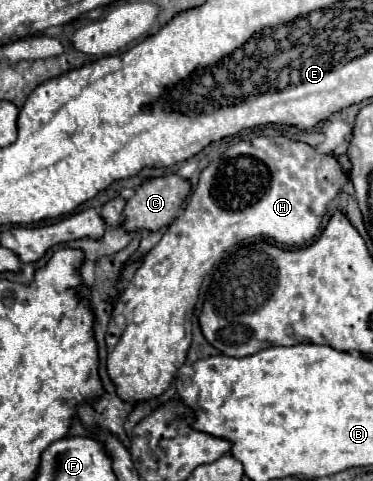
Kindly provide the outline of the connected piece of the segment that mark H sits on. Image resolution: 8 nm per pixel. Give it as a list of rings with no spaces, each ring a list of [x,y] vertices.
[[[255,137],[255,139],[249,139],[249,141],[239,141],[239,143],[231,145],[225,155],[221,155],[215,161],[211,161],[207,165],[207,169],[203,169],[203,173],[199,177],[199,183],[197,183],[195,191],[191,193],[189,203],[187,203],[183,215],[177,217],[169,225],[169,229],[163,235],[163,239],[143,259],[143,265],[137,269],[135,277],[131,279],[131,285],[127,285],[127,289],[115,301],[115,309],[113,309],[113,315],[111,315],[111,321],[109,321],[109,329],[107,329],[105,341],[107,341],[107,353],[109,353],[109,357],[107,357],[107,371],[109,371],[109,377],[113,379],[113,383],[117,385],[117,395],[121,399],[125,399],[125,401],[145,401],[145,399],[153,399],[153,397],[161,395],[169,387],[169,383],[175,377],[177,367],[185,363],[185,357],[187,357],[187,351],[189,351],[189,345],[191,345],[191,317],[193,317],[193,309],[195,309],[195,303],[197,303],[201,281],[207,275],[207,271],[223,257],[223,253],[229,247],[233,247],[239,241],[255,241],[255,239],[267,239],[267,241],[277,243],[277,245],[281,245],[281,243],[283,245],[305,245],[305,243],[309,243],[319,233],[321,217],[327,211],[327,203],[339,193],[339,189],[345,185],[345,181],[347,181],[347,173],[341,169],[341,165],[335,161],[335,157],[323,155],[317,149],[309,147],[309,145],[299,143],[299,141],[291,141],[287,137]]]

